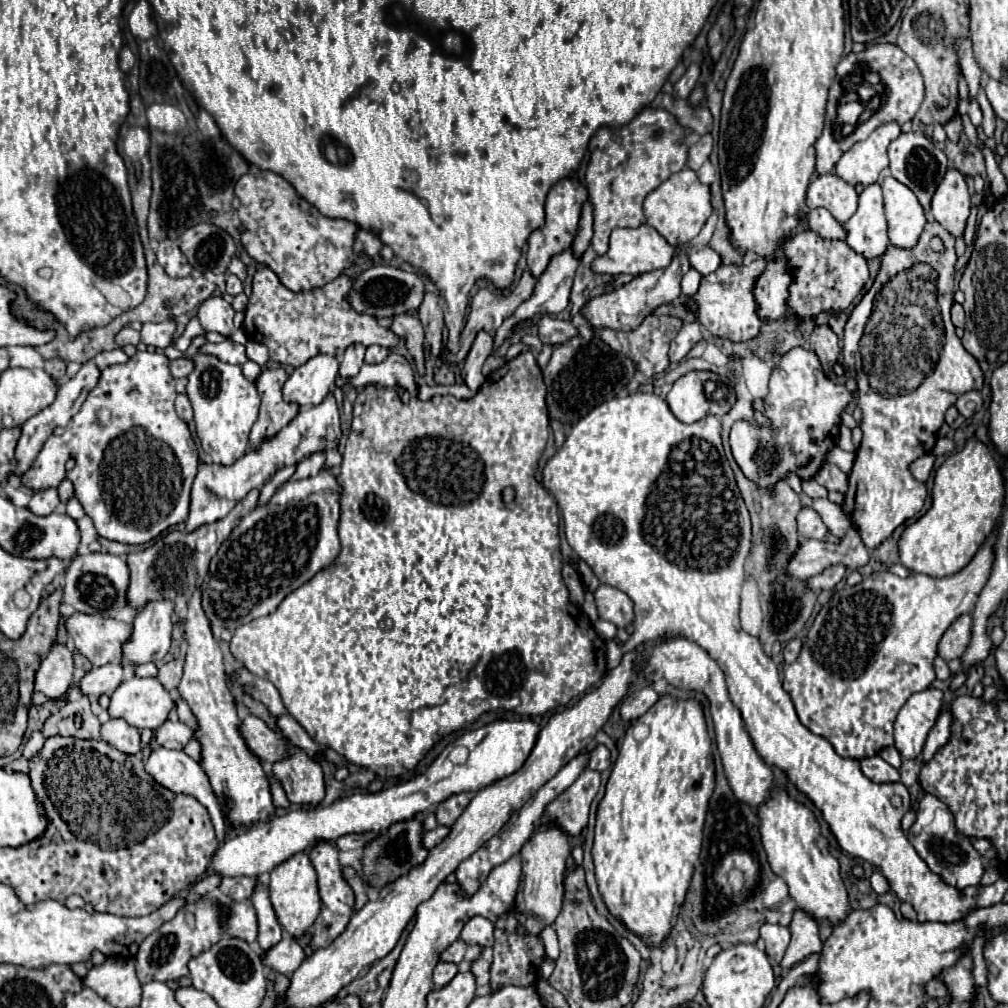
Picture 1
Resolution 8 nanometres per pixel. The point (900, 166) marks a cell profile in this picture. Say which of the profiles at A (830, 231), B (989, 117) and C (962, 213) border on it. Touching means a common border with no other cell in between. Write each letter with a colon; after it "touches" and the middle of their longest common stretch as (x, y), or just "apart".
A: apart
B: apart
C: touches (936, 188)

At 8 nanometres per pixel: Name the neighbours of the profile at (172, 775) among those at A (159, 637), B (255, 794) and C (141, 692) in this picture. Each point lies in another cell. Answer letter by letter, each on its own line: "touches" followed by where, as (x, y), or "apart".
A: apart
B: touches (214, 794)
C: apart

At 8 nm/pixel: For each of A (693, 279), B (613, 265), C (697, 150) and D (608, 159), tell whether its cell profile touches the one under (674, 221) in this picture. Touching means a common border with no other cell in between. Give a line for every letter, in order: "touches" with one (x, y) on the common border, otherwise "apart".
A: apart
B: touches (660, 234)
C: touches (691, 168)
D: touches (656, 188)

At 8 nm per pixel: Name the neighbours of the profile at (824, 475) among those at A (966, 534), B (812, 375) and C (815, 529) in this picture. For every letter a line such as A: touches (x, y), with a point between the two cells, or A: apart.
A: apart
B: touches (818, 470)
C: apart

